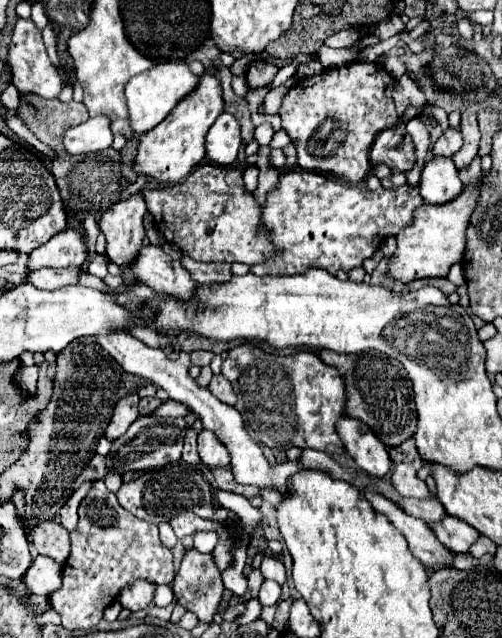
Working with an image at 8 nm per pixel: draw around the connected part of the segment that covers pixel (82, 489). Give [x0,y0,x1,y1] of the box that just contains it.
[60,481,94,531]

